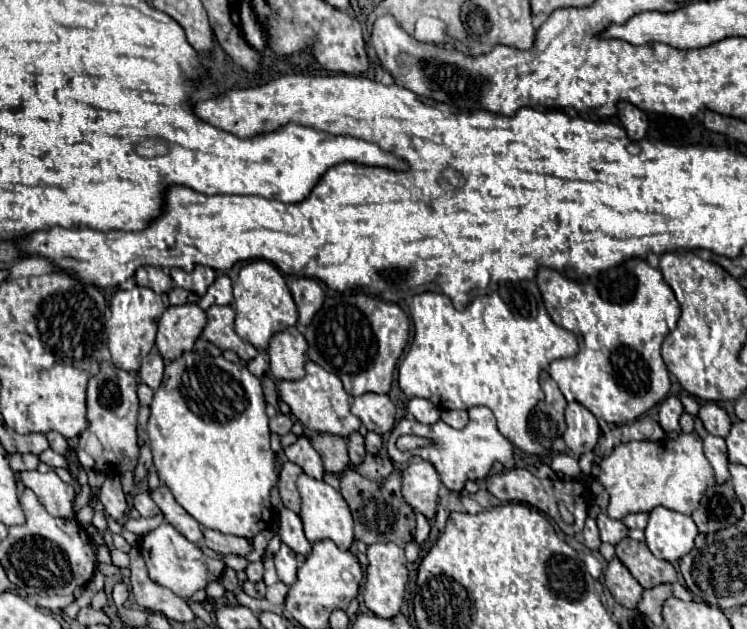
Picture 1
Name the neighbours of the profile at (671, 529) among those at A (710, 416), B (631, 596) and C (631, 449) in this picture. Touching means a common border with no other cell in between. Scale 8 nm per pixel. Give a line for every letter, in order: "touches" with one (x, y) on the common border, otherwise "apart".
A: apart
B: apart
C: touches (669, 509)

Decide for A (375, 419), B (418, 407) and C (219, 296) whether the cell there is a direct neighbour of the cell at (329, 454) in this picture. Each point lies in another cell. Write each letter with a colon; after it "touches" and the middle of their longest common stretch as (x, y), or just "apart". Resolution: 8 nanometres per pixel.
A: apart
B: apart
C: apart

